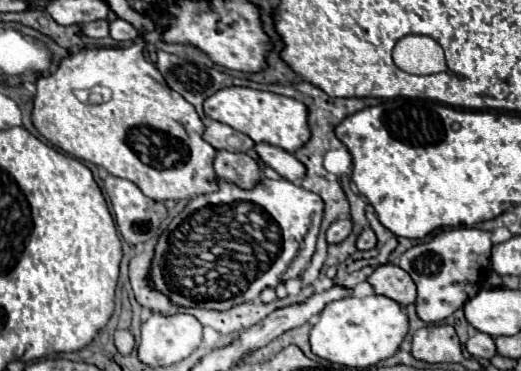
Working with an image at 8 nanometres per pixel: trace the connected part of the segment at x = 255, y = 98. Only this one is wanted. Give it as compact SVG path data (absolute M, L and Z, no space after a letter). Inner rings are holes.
M225 87L211 95L203 103L205 115L221 121L245 135L249 135L255 143L271 143L285 151L297 151L311 139L311 129L307 127L307 107L291 97L283 97L269 91L259 91L251 87Z

